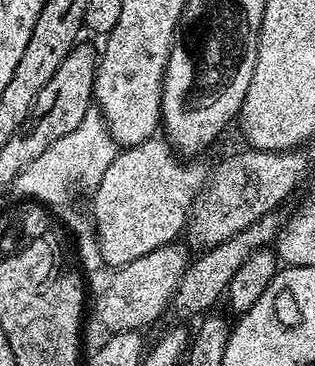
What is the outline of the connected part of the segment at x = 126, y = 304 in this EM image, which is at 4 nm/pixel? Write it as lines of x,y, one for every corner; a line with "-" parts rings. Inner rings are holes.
163,245
150,251
150,255
142,255
142,259
134,259
113,272
116,274
109,279
108,286
96,301
96,317
102,328
108,329
109,334
144,331
164,312
169,312
172,296
178,291
180,280
190,264
189,250
181,245

